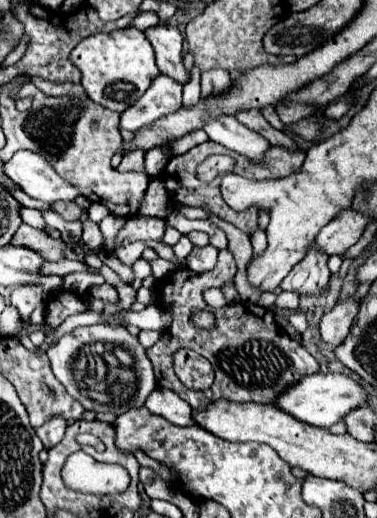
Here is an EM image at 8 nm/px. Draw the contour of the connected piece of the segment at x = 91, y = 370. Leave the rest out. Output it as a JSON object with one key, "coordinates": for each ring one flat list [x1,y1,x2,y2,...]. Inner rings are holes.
{"coordinates":[[80,326,64,334,58,344,48,350,48,358,52,362,54,376,66,386,70,396,92,412,112,412,120,416,132,408,142,408,156,388,146,348,138,342,138,336,130,334,124,326],[106,352,112,352,112,358,120,360,118,366,112,362,112,382,108,382,108,362,104,360]]}

